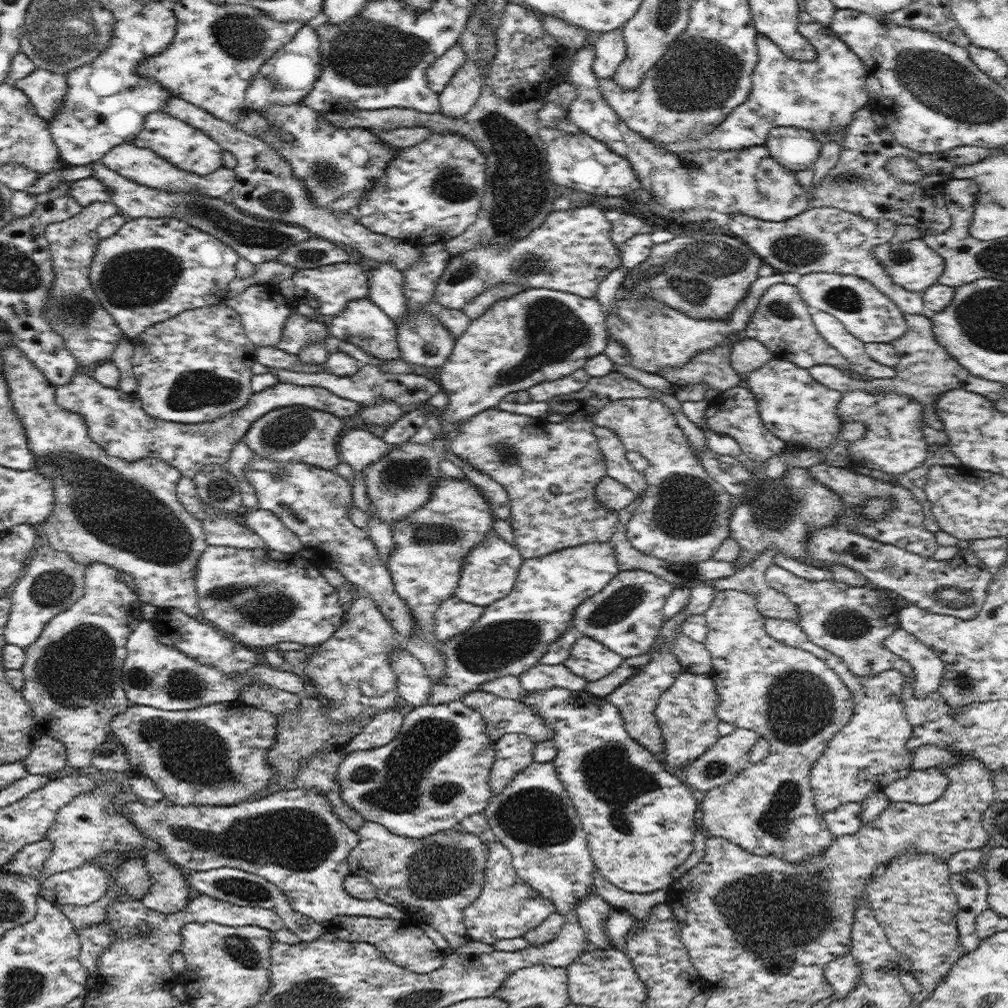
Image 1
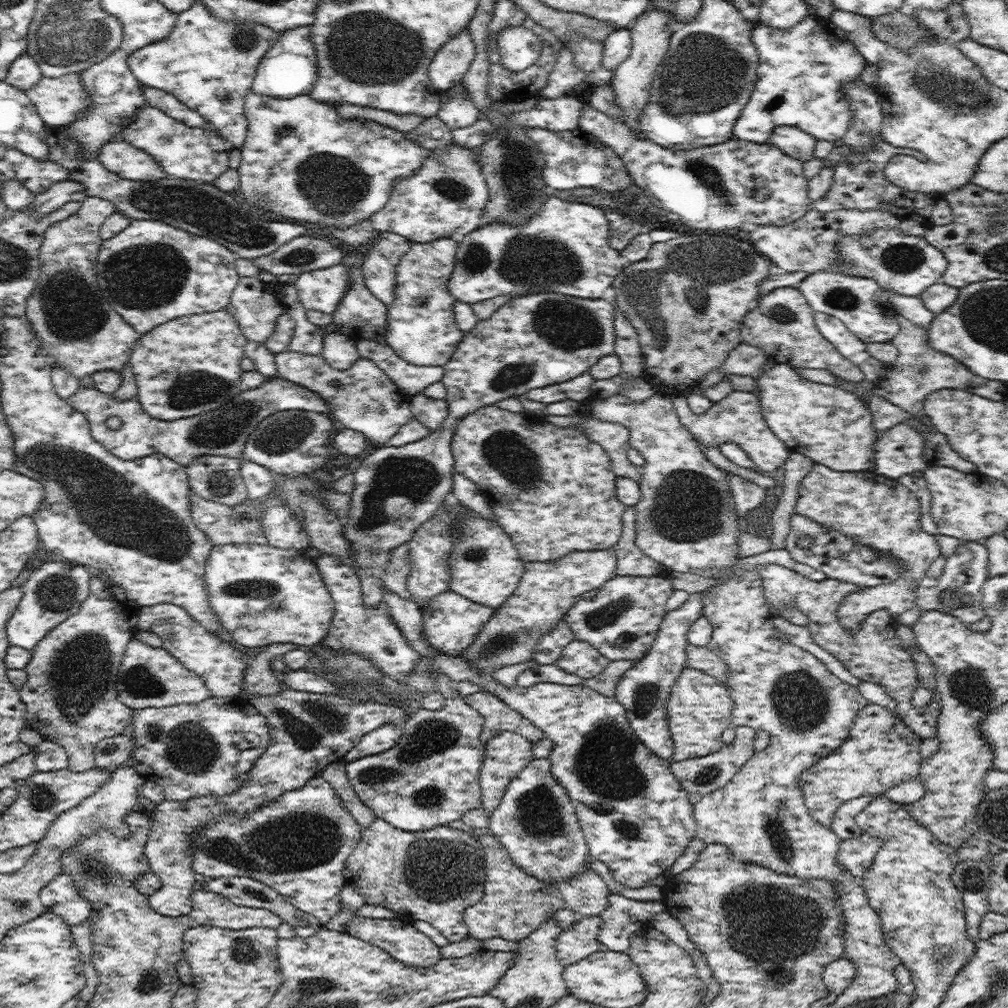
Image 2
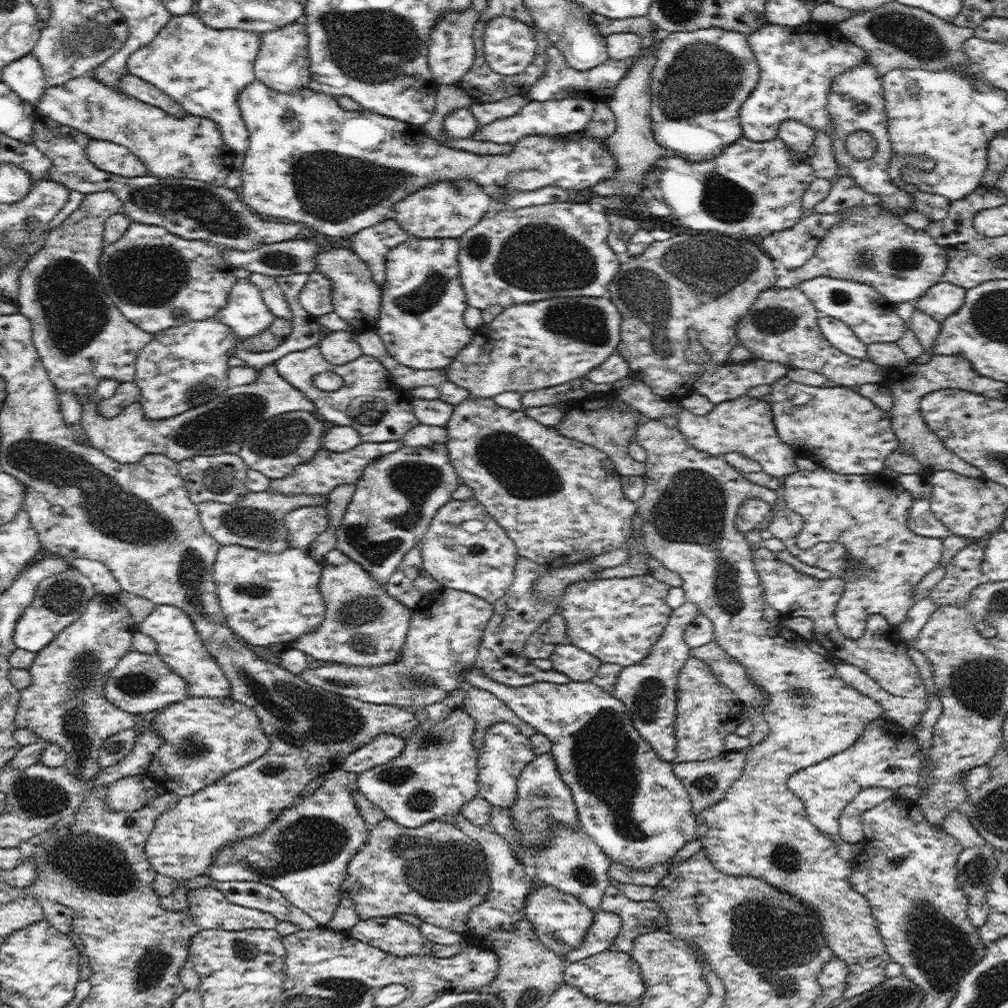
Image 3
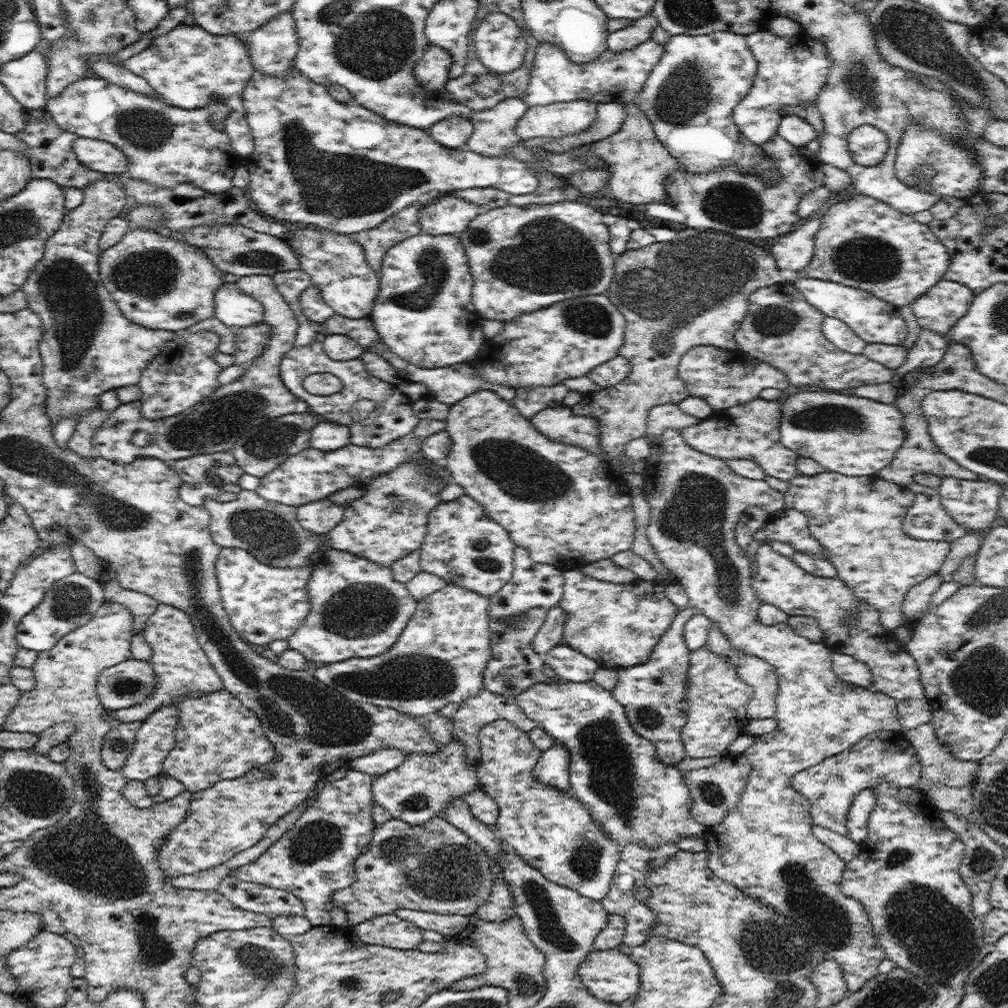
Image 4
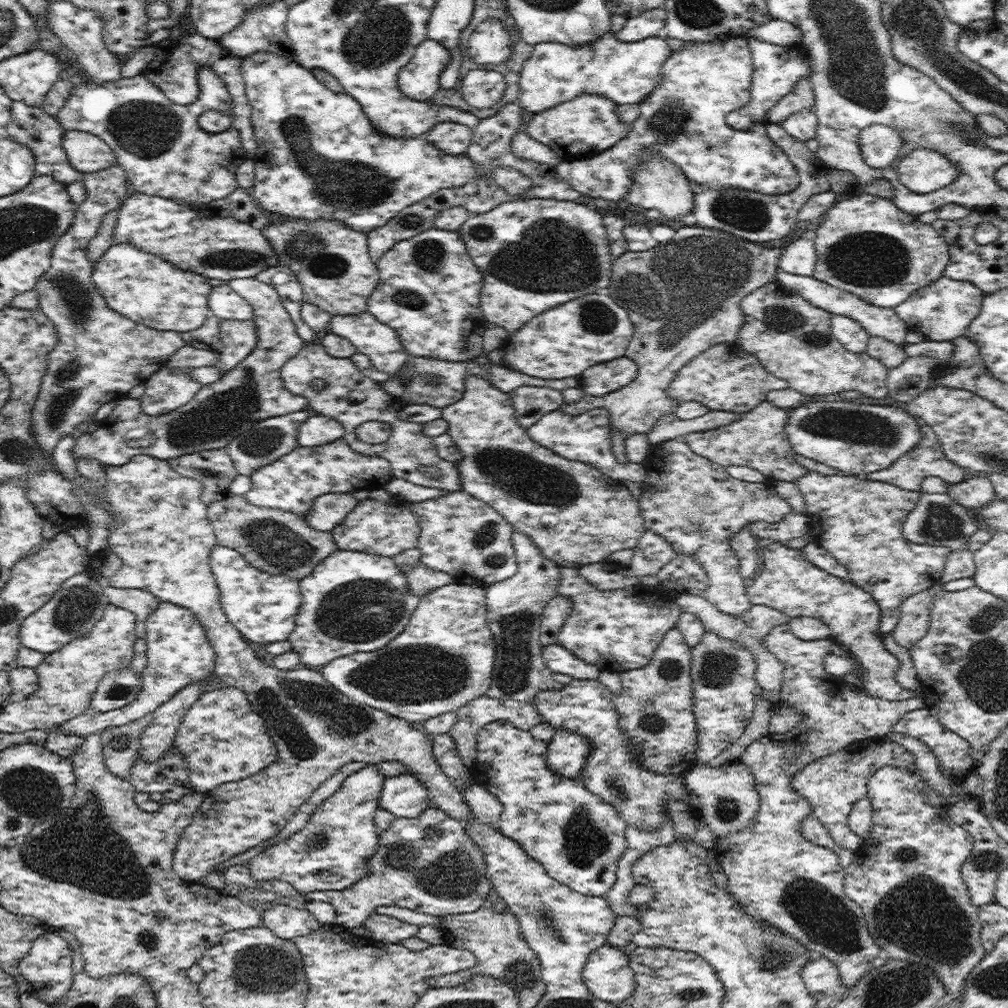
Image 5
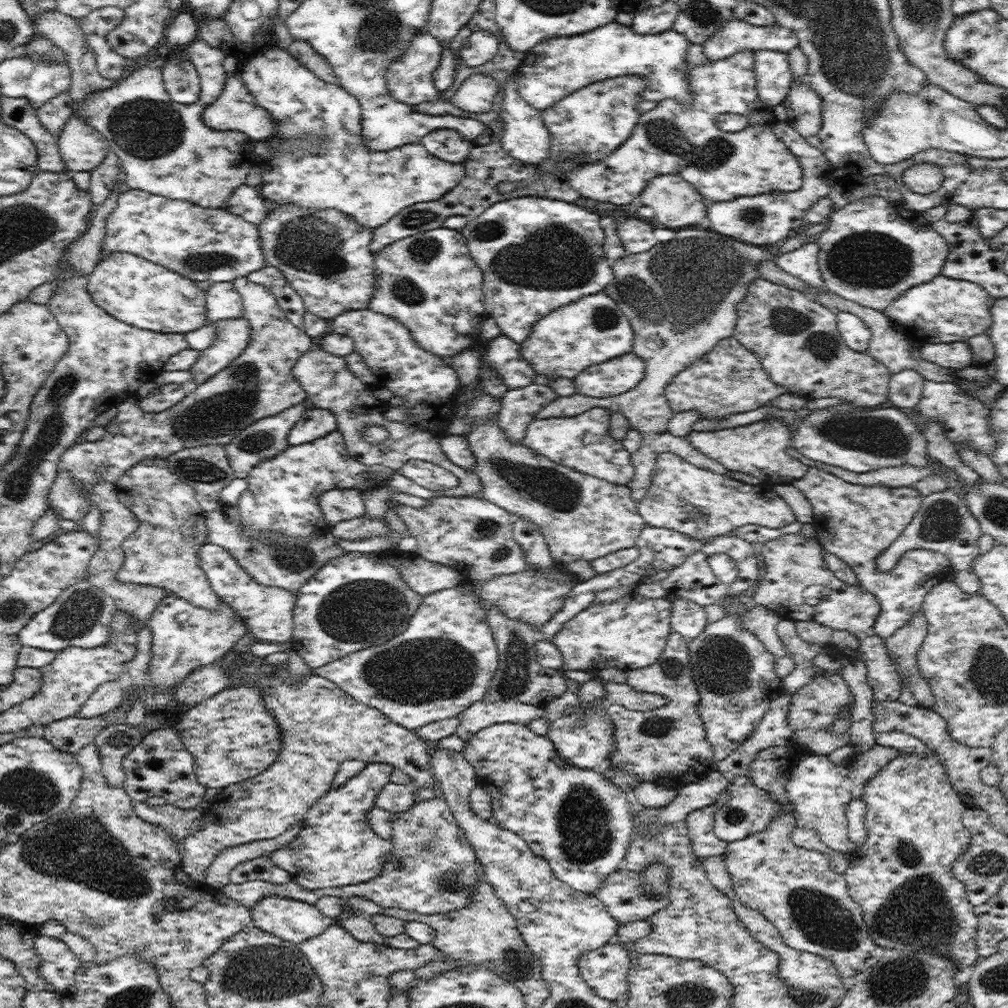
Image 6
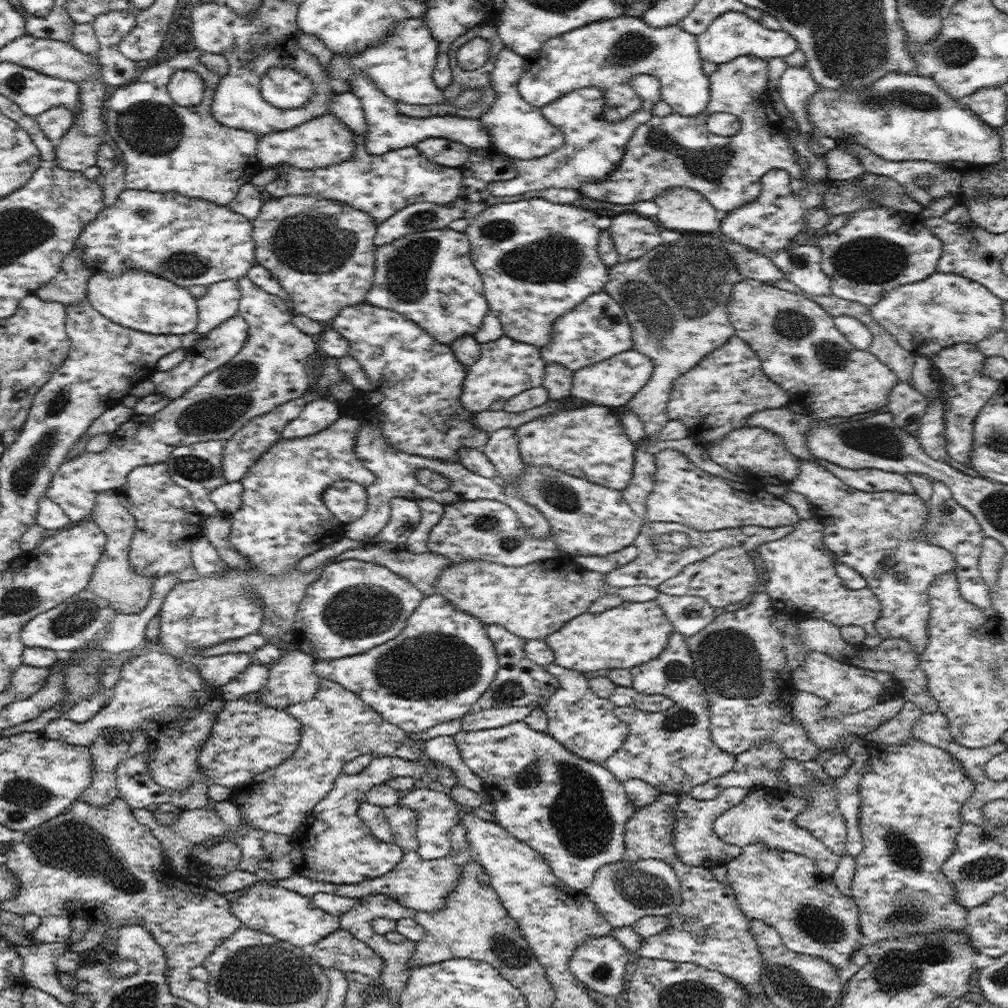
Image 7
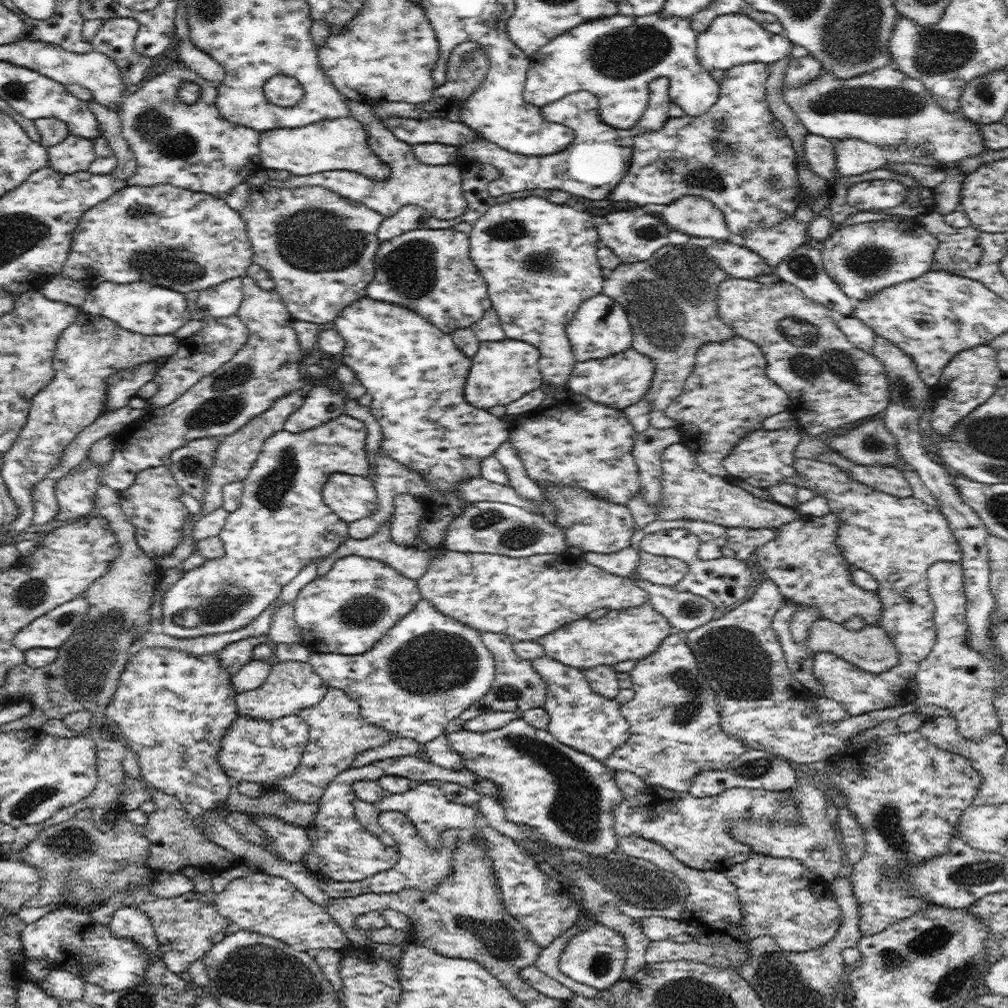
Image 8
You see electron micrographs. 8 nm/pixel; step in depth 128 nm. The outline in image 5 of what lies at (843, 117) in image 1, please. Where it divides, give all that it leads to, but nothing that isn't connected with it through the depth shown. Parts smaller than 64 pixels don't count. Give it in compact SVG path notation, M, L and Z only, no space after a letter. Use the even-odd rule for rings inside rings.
M747 38L747 44L753 57L753 78L751 81L751 100L747 106L734 110L727 115L726 123L730 127L748 132L764 127L768 122L770 110L796 88L796 84L811 76L809 50L798 42L792 46L776 46L764 40Z

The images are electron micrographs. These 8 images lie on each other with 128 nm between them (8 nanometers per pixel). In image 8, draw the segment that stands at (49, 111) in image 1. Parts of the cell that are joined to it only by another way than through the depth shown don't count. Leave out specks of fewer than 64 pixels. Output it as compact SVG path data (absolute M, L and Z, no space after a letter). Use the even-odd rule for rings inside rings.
M175 64L170 70L146 77L146 80L137 87L122 95L118 115L122 127L121 135L127 140L130 150L138 164L138 170L125 182L128 186L154 186L174 185L192 192L206 192L220 200L226 200L230 190L247 182L248 176L260 168L260 131L228 122L222 118L216 107L217 88L210 85L202 76L186 68L184 65ZM184 82L200 85L201 98L197 104L187 106L179 100L178 87Z

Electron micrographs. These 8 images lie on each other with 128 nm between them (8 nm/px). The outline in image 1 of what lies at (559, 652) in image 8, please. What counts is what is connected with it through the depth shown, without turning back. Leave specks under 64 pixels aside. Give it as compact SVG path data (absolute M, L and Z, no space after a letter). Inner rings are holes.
M642 569L618 571L599 594L587 598L576 608L572 624L583 636L600 641L625 660L646 654L660 636L666 620L662 609L675 588L654 573Z

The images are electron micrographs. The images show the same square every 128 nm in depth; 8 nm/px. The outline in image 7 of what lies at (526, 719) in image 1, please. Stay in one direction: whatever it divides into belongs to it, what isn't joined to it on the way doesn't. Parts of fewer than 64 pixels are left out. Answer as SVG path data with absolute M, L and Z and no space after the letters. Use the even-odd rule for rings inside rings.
M509 706L504 708L488 708L484 710L468 711L462 718L462 731L486 731L491 728L524 721L527 716L532 714L533 708L523 706Z

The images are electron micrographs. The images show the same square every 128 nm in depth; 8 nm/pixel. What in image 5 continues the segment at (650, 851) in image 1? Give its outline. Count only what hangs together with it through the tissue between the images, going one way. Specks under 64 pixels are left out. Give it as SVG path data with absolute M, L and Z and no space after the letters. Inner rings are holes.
M574 678L561 689L548 689L536 693L530 702L542 720L555 730L568 730L584 736L590 742L590 755L582 767L582 782L588 792L614 806L620 818L629 826L654 832L666 822L666 802L687 799L685 777L664 775L650 771L636 749L636 743L620 729L620 713L613 703L613 694L600 680Z

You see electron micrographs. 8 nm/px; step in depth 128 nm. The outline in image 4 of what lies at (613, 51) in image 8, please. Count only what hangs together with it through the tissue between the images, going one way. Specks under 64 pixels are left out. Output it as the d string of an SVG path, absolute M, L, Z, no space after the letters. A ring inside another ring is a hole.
M649 39L633 50L614 53L606 50L598 59L590 63L576 65L565 56L565 53L550 42L540 42L535 53L530 83L523 102L530 106L548 106L558 102L574 100L593 101L594 103L628 104L644 88L650 72L664 55L664 46Z

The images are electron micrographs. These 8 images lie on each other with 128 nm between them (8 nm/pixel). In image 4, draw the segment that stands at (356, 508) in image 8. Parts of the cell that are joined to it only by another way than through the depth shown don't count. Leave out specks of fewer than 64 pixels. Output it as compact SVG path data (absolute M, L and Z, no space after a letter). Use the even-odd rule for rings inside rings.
M329 497L297 507L297 521L304 531L316 536L326 535L344 515L344 506L334 504Z

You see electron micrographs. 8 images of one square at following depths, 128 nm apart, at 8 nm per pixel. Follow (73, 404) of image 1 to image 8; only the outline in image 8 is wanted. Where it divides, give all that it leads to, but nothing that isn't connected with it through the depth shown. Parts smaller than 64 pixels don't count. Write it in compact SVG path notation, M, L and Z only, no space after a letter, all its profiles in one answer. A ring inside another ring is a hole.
M248 274L243 277L242 284L243 299L237 316L244 321L244 325L248 329L246 344L226 364L203 376L172 404L160 408L153 407L152 410L144 412L140 418L115 433L113 435L115 438L114 454L104 467L92 465L92 468L87 470L68 471L68 475L60 477L56 481L56 489L54 489L58 501L58 521L92 516L91 510L95 503L96 490L100 484L110 486L118 492L126 490L134 485L134 479L136 479L138 472L150 467L169 466L172 452L188 444L190 440L210 437L221 439L234 434L252 417L266 412L278 398L284 398L290 392L298 392L304 388L304 380L307 375L299 367L308 351L300 346L294 328L295 320L286 309L282 297L275 288L266 290L258 286L258 283Z

